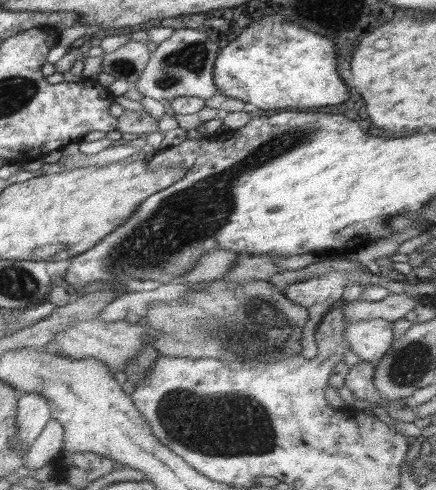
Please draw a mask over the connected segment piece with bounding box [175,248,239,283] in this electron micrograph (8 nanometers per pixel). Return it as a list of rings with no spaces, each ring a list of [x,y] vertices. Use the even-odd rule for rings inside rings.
[[[218,248],[209,250],[205,255],[201,256],[193,269],[189,269],[187,273],[175,279],[190,283],[217,280],[221,276],[225,276],[225,272],[229,272],[235,266],[237,258],[239,258],[239,255],[231,253],[231,250],[219,250]]]

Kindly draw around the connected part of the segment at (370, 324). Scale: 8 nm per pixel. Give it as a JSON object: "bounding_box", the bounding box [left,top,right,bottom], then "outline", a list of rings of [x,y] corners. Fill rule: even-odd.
{"bounding_box":[343,318,393,363],"outline":[[[374,318],[359,322],[344,322],[343,336],[361,361],[376,363],[393,341],[393,322]]]}

